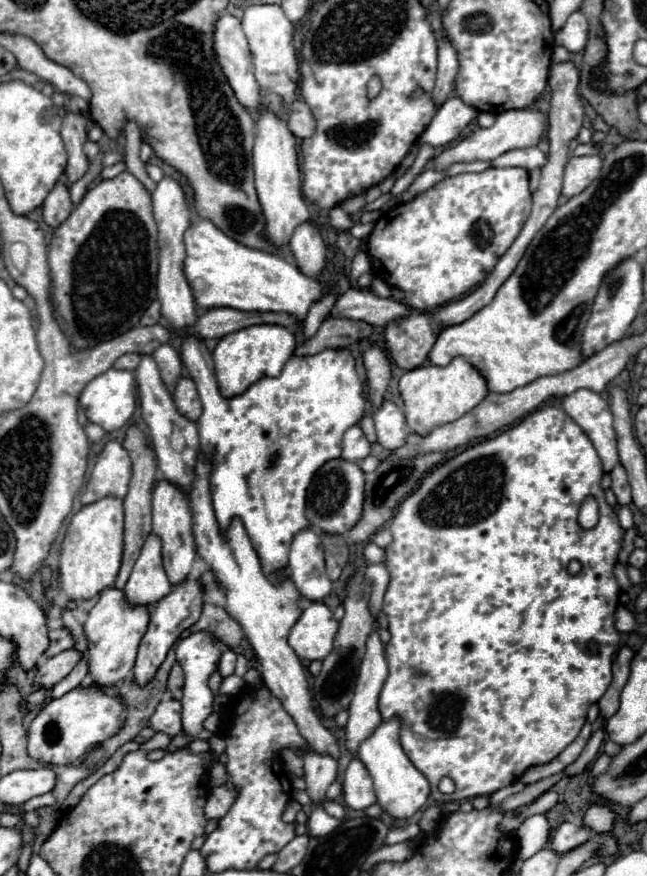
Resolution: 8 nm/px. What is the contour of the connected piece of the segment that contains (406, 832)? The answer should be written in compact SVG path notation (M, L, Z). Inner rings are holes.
M410 824L403 829L389 829L389 833L385 838L385 845L393 845L405 841L413 840L421 832L418 824Z

